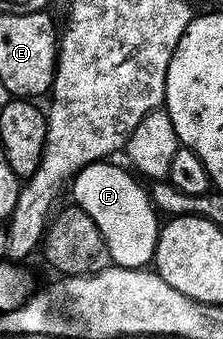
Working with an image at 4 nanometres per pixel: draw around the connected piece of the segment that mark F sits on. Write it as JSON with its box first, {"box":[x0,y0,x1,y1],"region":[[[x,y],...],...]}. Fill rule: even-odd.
{"box":[69,160,159,269],"region":[[[107,160],[91,162],[72,179],[69,192],[73,194],[74,205],[92,216],[97,228],[101,229],[112,263],[125,269],[144,269],[154,261],[159,243],[159,214],[148,189],[113,163]]]}

